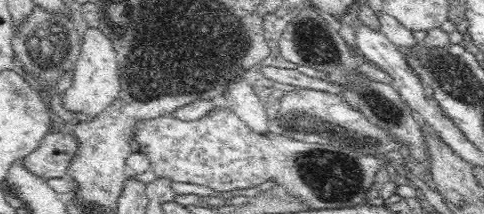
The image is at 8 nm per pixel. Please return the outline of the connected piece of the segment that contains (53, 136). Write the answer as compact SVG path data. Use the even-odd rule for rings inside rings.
M49 132L43 135L39 143L25 153L17 162L33 174L42 179L62 177L65 163L75 151L75 142L69 134Z

